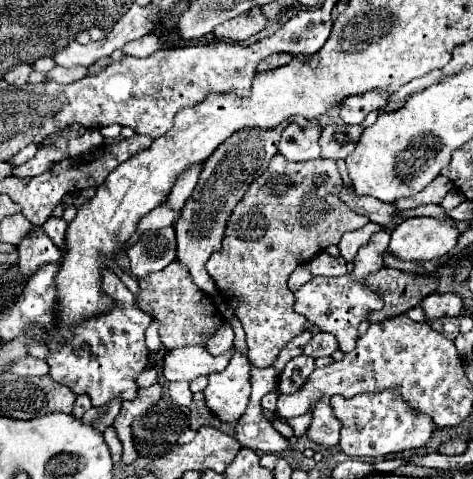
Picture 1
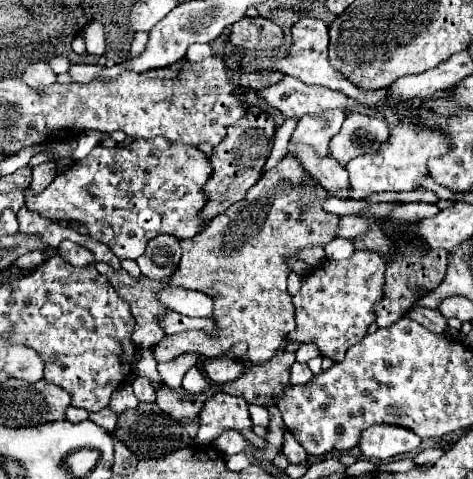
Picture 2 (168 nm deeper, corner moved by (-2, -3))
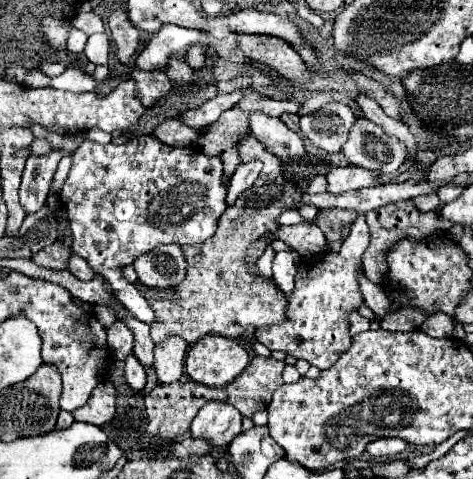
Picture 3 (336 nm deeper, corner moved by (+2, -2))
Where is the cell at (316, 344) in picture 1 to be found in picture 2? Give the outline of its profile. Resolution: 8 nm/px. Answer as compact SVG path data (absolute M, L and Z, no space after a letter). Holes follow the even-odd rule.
M300 345L300 349L296 351L296 361L300 361L300 363L308 363L308 361L314 359L314 357L320 357L320 353L316 351L316 345L314 345L314 347L304 347L304 345Z

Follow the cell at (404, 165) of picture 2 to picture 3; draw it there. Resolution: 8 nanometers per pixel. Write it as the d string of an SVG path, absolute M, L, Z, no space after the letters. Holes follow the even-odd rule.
M336 166L328 172L328 192L342 194L350 190L360 190L366 186L380 186L380 172L366 170L360 166Z

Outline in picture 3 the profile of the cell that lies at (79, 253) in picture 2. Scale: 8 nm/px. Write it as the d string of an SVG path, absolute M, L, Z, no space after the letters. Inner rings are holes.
M72 252L68 258L68 270L80 280L88 280L94 276L94 270L88 266L88 262L82 256L78 256L76 252Z

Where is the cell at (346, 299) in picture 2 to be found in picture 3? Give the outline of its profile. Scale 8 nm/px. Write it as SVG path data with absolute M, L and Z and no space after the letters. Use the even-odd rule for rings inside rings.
M360 214L352 224L348 238L342 242L340 252L320 252L312 258L302 258L294 292L288 294L288 322L284 322L284 326L272 326L272 330L258 330L256 338L264 342L268 350L282 350L294 358L308 360L320 370L330 368L352 344L348 316L364 304L358 274L368 244L368 224L364 214Z

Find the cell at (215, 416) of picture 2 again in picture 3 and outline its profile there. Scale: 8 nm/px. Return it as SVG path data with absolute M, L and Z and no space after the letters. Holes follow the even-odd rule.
M208 400L192 420L192 438L208 438L214 446L230 444L240 434L242 414L228 402Z

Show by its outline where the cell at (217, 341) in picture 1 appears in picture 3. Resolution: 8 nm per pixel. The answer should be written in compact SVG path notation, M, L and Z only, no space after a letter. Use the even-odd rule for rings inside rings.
M132 136L126 144L94 144L82 142L72 168L62 186L62 204L66 206L72 228L72 250L88 260L94 272L102 274L116 298L132 312L134 318L152 326L156 314L148 300L122 276L120 268L132 264L134 258L146 254L158 244L200 244L216 232L216 218L226 210L226 186L222 182L222 162L202 154L198 148L172 148L154 136Z

